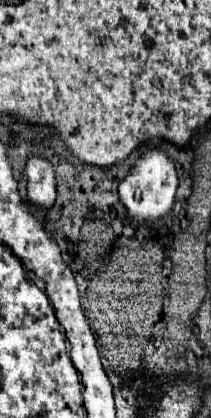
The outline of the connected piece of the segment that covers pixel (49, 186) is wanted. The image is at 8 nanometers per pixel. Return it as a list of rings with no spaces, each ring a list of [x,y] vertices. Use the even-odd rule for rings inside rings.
[[[29,155],[27,159],[29,199],[39,207],[51,207],[55,201],[55,171],[53,165],[41,155]]]

